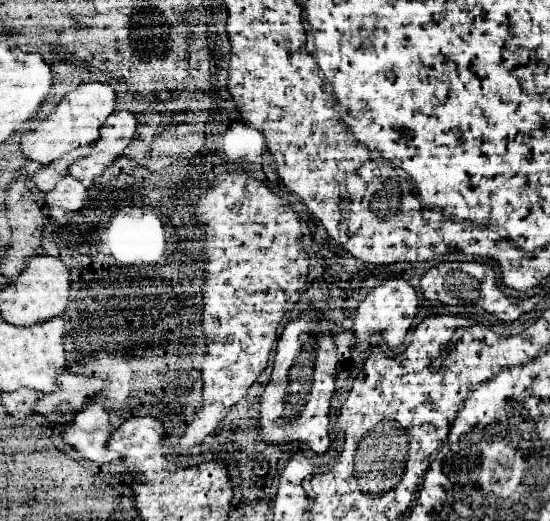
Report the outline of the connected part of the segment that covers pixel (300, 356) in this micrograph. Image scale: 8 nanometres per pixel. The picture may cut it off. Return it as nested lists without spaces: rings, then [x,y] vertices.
[[[305,311],[297,321],[287,323],[273,363],[271,379],[259,399],[259,419],[257,427],[261,431],[261,441],[267,445],[287,445],[303,443],[317,455],[329,449],[329,403],[335,393],[335,373],[337,373],[337,351],[331,333],[309,335],[307,323],[319,321],[319,311]]]

